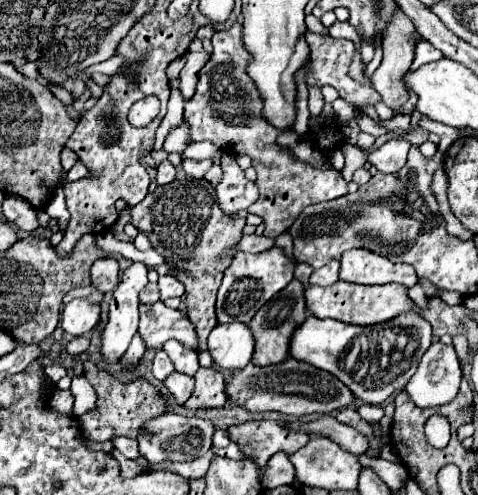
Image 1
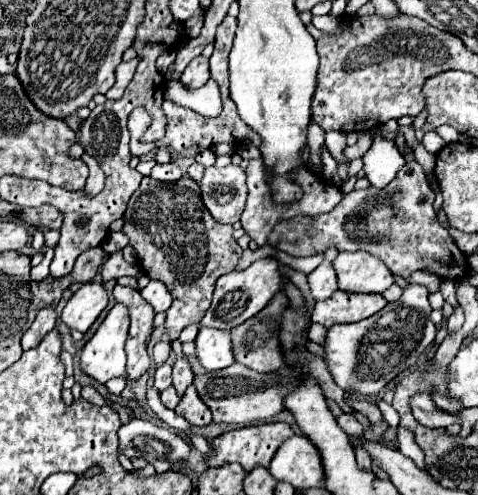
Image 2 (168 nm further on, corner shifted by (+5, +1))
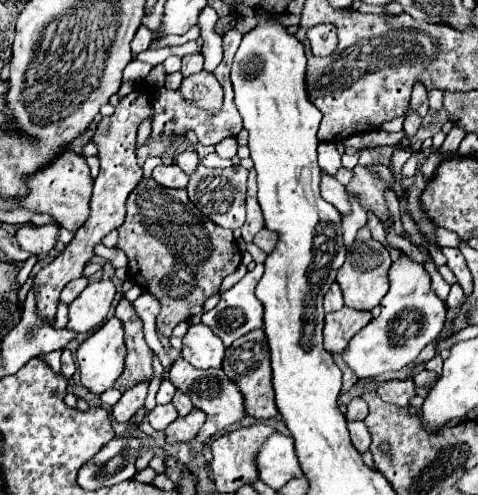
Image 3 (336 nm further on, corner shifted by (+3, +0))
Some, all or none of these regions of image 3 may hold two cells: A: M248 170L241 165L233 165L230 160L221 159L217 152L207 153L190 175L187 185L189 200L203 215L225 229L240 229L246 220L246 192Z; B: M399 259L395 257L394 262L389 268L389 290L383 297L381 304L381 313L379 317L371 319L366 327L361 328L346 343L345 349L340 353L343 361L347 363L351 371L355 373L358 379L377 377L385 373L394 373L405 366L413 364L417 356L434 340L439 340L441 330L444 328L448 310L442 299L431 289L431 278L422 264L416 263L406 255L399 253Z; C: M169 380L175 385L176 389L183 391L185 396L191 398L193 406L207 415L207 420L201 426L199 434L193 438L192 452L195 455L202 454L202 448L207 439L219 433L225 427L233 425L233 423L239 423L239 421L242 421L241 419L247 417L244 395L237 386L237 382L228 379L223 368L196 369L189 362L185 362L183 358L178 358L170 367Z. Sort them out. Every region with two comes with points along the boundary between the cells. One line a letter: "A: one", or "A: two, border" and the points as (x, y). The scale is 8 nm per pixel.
A: two, border (200, 164), (202, 163), (207, 167), (225, 167), (231, 164)
B: one
C: one

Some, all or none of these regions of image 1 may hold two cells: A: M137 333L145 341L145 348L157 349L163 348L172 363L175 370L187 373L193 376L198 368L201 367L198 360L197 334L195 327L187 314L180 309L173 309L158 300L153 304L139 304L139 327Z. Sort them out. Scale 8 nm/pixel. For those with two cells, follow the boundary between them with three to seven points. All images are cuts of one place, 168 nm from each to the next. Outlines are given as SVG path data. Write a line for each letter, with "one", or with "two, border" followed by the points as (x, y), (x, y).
A: two, border (163, 347), (170, 338), (176, 338), (196, 349)

